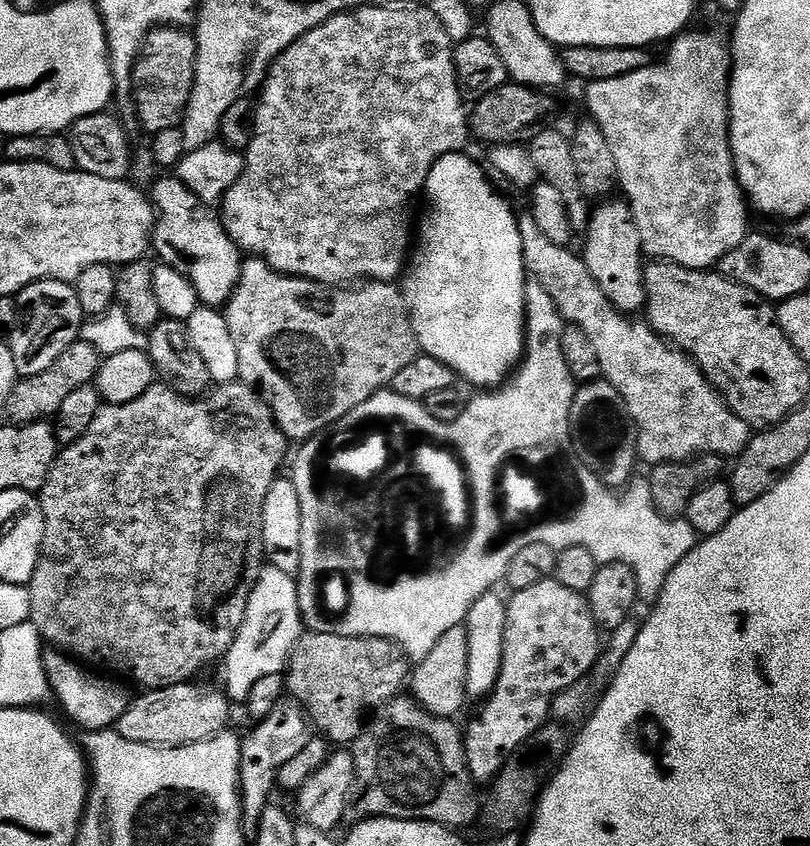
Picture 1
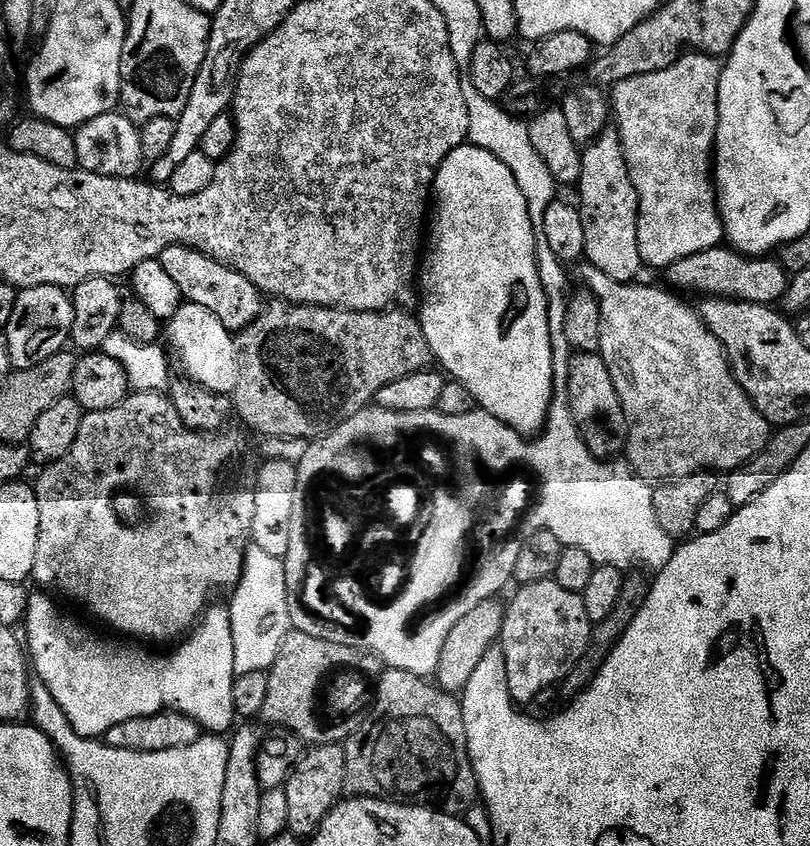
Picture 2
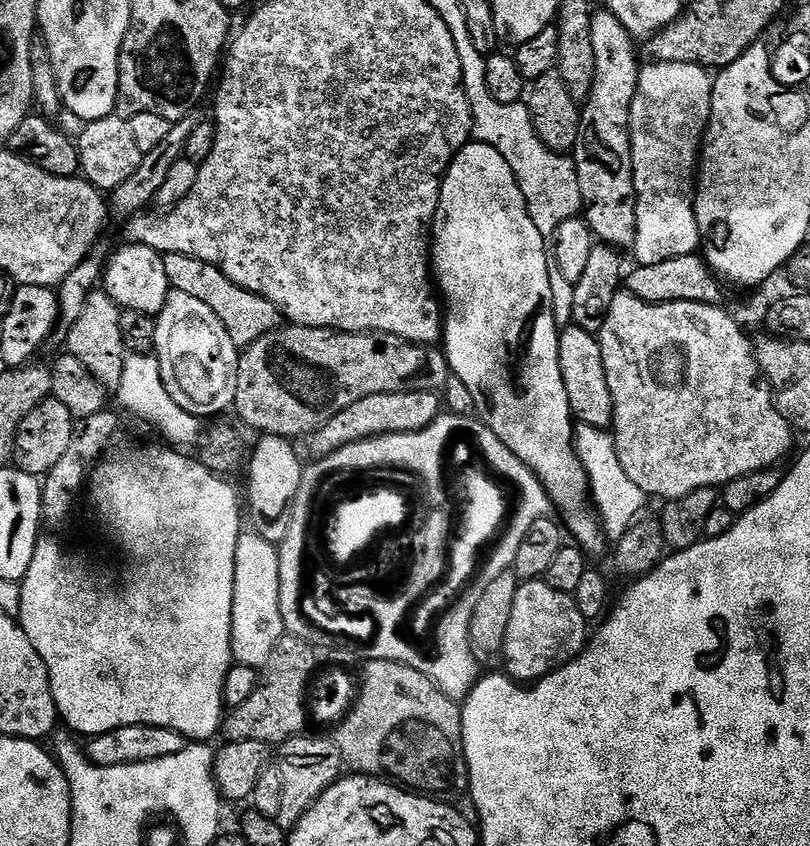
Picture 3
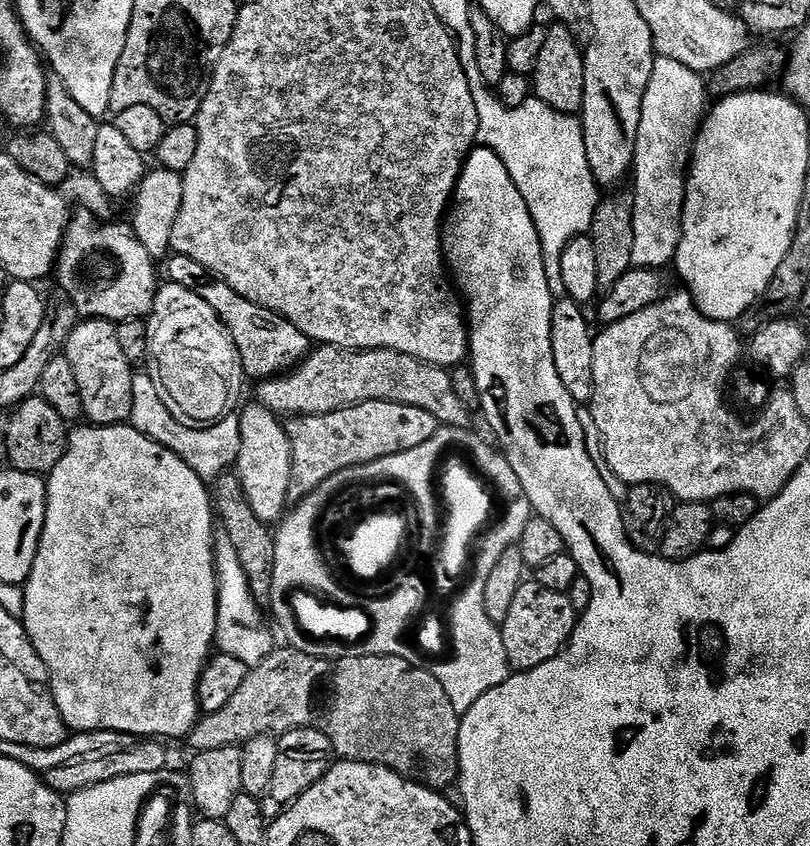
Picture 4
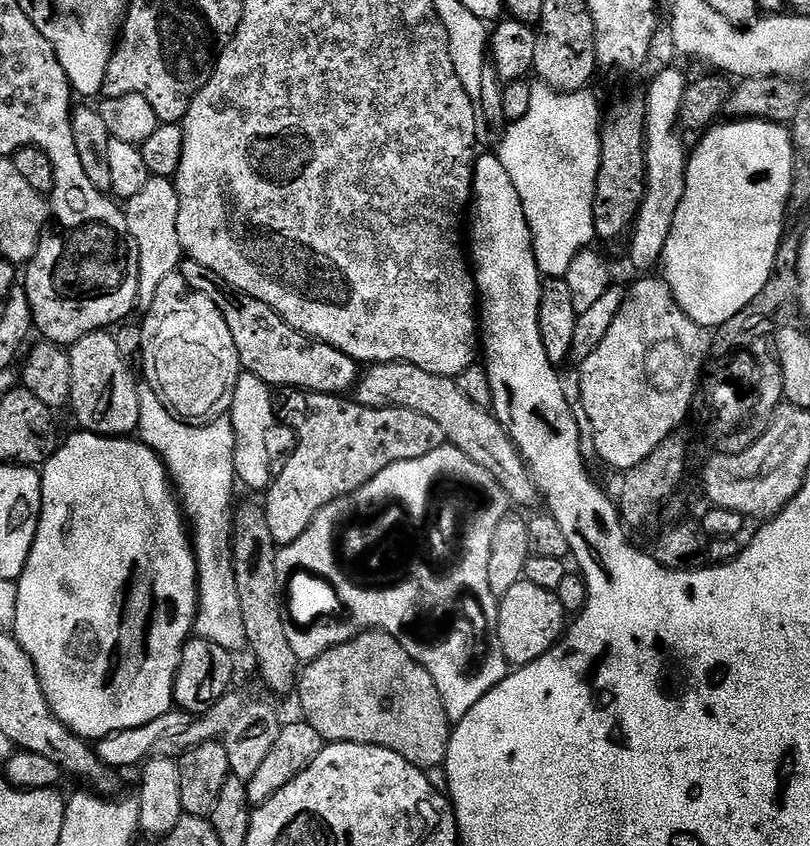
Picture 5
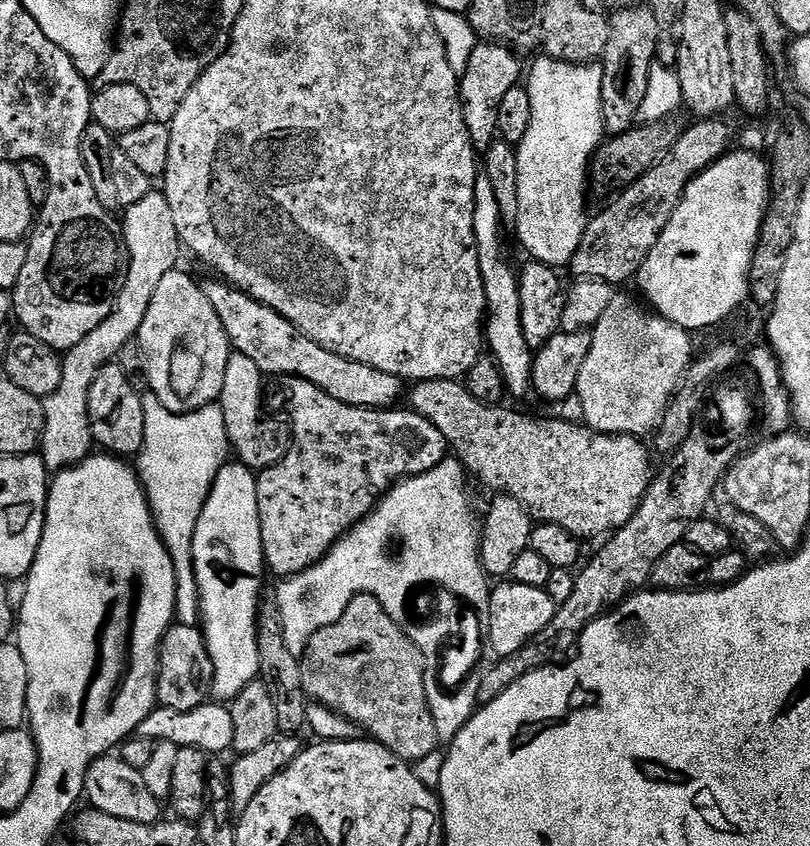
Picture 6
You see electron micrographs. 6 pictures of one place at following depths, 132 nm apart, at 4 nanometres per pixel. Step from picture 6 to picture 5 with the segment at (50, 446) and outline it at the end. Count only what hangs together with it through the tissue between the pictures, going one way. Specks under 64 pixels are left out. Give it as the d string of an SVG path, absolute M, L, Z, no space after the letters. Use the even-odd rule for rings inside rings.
M149 175L146 186L134 194L123 205L124 217L130 226L130 234L138 246L140 263L140 299L141 309L147 310L158 294L165 278L177 275L184 256L184 248L178 242L178 190L175 183L167 176Z

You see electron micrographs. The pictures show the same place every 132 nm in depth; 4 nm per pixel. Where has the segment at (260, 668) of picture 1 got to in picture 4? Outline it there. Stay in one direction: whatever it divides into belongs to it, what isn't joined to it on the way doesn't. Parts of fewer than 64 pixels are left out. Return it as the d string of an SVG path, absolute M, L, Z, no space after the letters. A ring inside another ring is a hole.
M223 530L217 531L215 550L216 581L218 582L218 622L216 623L215 647L220 652L230 654L230 658L238 658L238 662L246 662L248 668L253 668L255 664L260 664L274 651L274 643L272 644L274 628L266 612L266 617L264 617L264 612L260 609L263 608L261 601L252 595L250 582L246 578L246 570L242 570L242 561L238 559L238 550L234 550L234 545L230 543L230 538Z

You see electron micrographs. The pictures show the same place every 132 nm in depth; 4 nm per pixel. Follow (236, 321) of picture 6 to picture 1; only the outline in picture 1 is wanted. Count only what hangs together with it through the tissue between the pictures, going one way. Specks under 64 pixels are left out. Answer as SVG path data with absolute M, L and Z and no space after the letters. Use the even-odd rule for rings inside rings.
M164 174L152 184L150 199L158 215L152 234L154 252L163 263L184 273L194 286L201 305L223 309L240 281L242 253L224 231L224 221L215 207L204 204L175 174Z

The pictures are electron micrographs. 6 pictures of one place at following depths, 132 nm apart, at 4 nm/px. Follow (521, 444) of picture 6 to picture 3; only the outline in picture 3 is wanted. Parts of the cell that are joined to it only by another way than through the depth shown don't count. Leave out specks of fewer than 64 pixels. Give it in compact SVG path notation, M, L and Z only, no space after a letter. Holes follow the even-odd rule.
M289 323L287 326L276 328L270 334L258 338L250 347L243 349L238 362L238 390L236 391L236 403L234 412L240 415L244 424L249 424L256 434L266 436L283 436L285 438L297 438L296 436L311 437L316 429L321 428L330 418L334 418L346 406L354 406L354 402L362 402L362 398L370 398L370 394L398 394L399 392L434 392L439 393L446 386L450 369L448 358L439 347L427 344L415 344L406 338L398 338L394 334L385 332L339 332L337 328L307 328L301 324Z

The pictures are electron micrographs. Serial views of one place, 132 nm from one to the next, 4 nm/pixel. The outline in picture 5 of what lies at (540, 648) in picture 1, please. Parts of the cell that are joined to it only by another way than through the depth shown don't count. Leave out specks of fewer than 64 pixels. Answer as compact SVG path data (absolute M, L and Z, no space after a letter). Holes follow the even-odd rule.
M523 579L510 590L506 590L506 594L499 597L499 601L496 639L502 646L506 662L513 669L525 668L530 662L545 656L564 639L570 616L562 610L562 602L558 602L554 592L542 590L542 586L534 586L534 582Z

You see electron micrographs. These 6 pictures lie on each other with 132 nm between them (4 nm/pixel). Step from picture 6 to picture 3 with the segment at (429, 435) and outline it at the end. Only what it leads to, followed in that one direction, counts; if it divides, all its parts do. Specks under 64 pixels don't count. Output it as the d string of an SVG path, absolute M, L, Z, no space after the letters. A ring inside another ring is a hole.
M399 392L398 394L370 394L370 398L362 398L362 402L354 402L354 406L346 406L330 422L316 429L310 437L312 456L319 458L329 456L342 446L363 442L375 436L386 434L410 434L426 430L442 414L442 400L434 392Z

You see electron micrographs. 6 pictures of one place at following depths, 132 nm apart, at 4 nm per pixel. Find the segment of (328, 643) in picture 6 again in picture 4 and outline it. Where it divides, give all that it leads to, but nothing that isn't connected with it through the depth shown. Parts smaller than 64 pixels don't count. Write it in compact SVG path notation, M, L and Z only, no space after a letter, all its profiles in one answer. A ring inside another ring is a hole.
M359 656L358 658L346 658L337 660L334 664L332 676L332 701L328 704L328 717L322 723L323 731L327 732L332 743L333 753L340 760L357 760L367 764L381 764L398 774L402 774L407 780L412 780L416 784L425 784L427 788L445 790L457 783L460 775L460 751L458 750L458 738L460 737L460 718L461 713L454 710L450 698L446 698L446 690L442 690L442 682L434 678L426 670L406 662L406 658L397 656Z

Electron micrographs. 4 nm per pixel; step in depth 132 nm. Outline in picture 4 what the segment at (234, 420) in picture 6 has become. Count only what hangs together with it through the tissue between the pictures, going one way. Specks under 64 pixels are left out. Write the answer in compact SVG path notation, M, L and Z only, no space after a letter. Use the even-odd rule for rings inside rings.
M259 402L251 403L248 405L245 403L238 412L242 446L234 471L240 477L242 490L246 490L246 499L250 502L254 514L258 514L263 524L272 526L283 520L290 508L288 498L292 473L290 438L286 434L281 417Z

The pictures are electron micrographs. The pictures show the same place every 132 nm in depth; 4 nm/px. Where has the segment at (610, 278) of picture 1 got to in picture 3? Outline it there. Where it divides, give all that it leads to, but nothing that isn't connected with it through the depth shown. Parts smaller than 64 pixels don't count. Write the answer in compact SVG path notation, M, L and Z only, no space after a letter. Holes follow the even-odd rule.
M593 11L590 34L594 41L594 86L582 106L580 143L574 152L580 204L584 208L582 219L599 243L628 250L636 240L630 118L642 60L636 57L637 41L613 12Z

